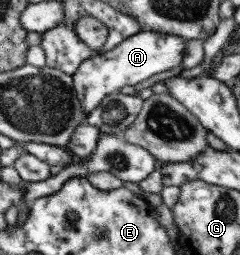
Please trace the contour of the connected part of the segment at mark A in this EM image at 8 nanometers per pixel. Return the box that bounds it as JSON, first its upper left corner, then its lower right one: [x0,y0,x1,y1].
[71,29,185,116]

